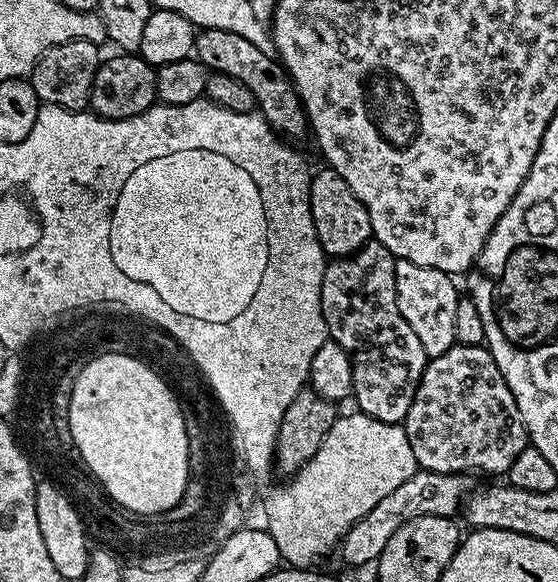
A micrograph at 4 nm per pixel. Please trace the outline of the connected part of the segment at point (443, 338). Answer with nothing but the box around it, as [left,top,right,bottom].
[395,260,461,357]

